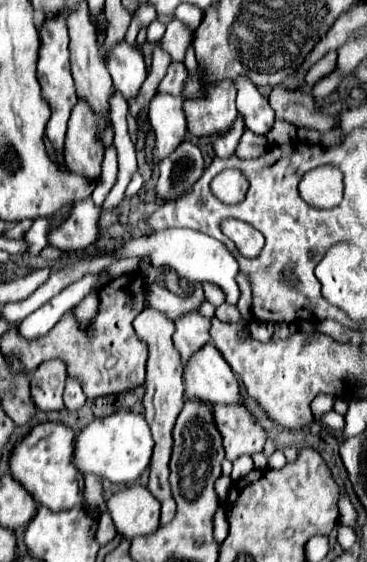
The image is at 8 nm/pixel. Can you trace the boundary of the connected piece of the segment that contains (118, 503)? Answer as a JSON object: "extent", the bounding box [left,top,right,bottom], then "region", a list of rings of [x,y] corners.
{"extent":[106,485,160,539],"region":[[[142,485],[120,489],[106,501],[106,507],[126,539],[148,535],[160,525],[160,503]]]}

